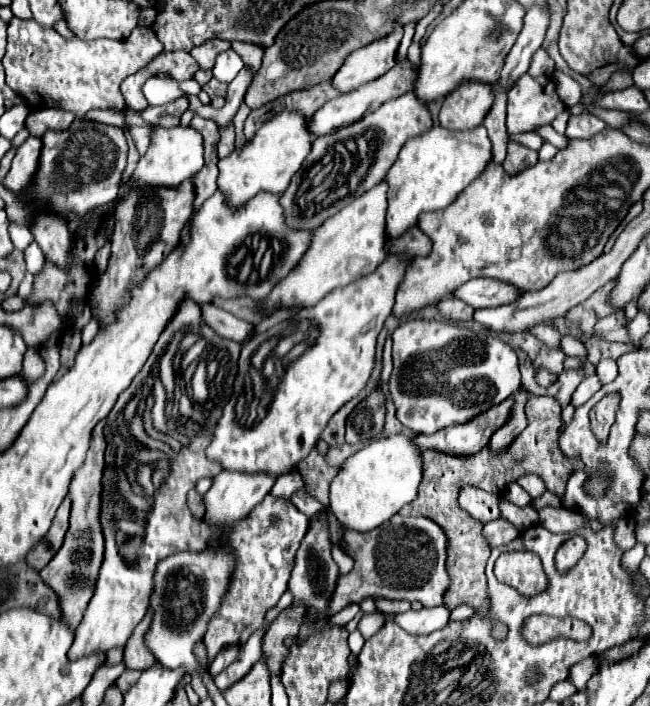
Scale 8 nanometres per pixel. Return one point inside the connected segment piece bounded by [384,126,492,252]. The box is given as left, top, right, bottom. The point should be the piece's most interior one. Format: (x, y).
(431, 170)

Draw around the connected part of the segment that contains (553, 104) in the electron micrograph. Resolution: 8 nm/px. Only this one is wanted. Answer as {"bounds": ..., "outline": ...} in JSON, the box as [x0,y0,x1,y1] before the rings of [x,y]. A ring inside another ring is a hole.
{"bounds":[508,74,566,134],"outline":[[[524,74],[508,92],[508,134],[530,132],[536,126],[550,124],[566,110],[556,94],[556,86],[548,76],[532,78]]]}

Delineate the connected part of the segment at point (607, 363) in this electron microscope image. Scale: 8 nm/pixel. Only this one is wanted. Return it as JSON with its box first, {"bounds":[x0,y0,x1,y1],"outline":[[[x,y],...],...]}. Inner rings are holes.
{"bounds":[596,358,616,384],"outline":[[[608,358],[608,360],[600,360],[596,366],[596,376],[600,378],[602,384],[608,384],[616,378],[616,360]]]}

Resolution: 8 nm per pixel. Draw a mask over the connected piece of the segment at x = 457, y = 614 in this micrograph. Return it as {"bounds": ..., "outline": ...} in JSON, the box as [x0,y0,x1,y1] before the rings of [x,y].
{"bounds":[450,602,474,621],"outline":[[[462,602],[460,606],[451,611],[450,618],[456,621],[468,620],[474,614],[474,610],[466,605],[466,602]]]}

